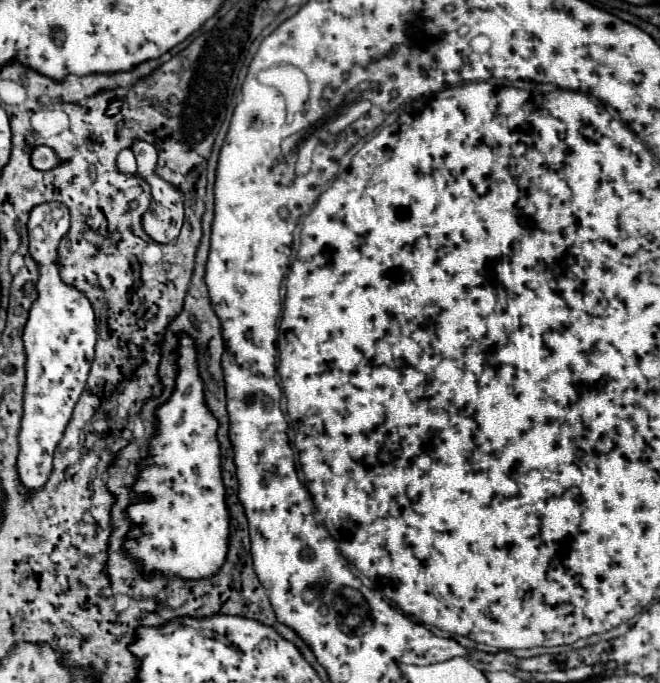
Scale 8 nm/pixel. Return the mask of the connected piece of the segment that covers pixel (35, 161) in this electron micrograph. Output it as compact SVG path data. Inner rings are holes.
M46 145L34 147L32 149L32 155L30 155L30 161L32 161L32 167L34 169L50 169L50 167L56 167L58 165L58 157Z

